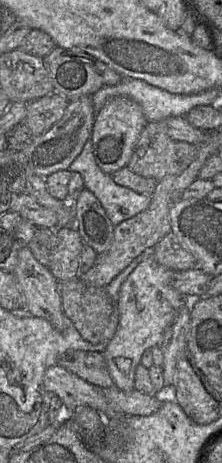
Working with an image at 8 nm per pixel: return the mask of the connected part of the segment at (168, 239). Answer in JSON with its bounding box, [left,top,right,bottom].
[153,231,197,271]

